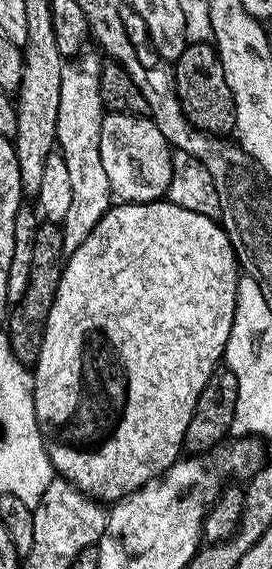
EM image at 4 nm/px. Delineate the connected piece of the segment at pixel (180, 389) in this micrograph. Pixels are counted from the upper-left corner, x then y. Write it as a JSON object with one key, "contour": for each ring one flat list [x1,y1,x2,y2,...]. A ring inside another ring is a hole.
{"contour":[[166,200,120,201,112,205,105,216,101,216,97,228,93,228,90,236,76,250,70,251,66,259,63,275,57,284,57,296,53,300,53,308,49,308,43,329,41,352,33,367,33,404,37,424,41,428,43,447,58,477,72,482,82,494,87,494,100,503,114,504,120,498,128,498,134,490,140,490,156,478,162,478,163,473,179,461,185,450,185,428,189,428,189,420,193,420,193,408,197,408,197,396,201,396,201,388,205,388,209,376,224,361,227,353,240,277,241,267,239,259,235,257,233,244,215,218,201,212,189,212,189,208,181,208]]}

